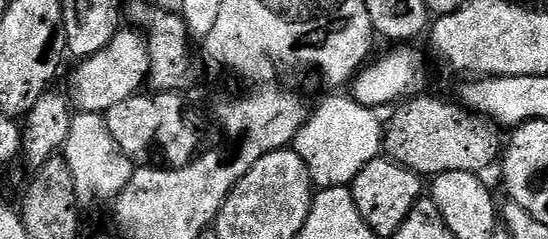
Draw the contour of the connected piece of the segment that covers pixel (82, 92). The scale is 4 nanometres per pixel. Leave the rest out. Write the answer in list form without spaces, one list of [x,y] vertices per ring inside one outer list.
[[[122,30],[106,48],[99,50],[94,56],[84,57],[78,64],[81,65],[73,76],[72,107],[78,113],[104,114],[111,110],[111,106],[116,106],[118,102],[127,102],[127,98],[142,91],[149,78],[149,46],[140,31]]]

